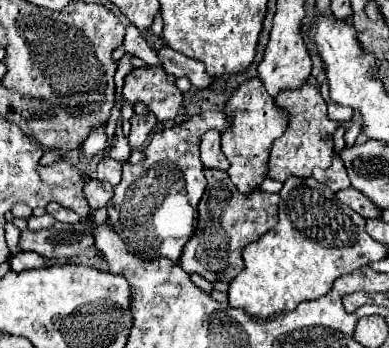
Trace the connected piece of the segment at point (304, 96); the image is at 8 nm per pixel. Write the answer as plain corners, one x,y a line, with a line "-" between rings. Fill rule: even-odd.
303,82
297,90
291,92
279,92
275,98
277,106
285,108
289,112
289,122
287,130
275,144
271,146
271,156
269,156
269,176
273,180
287,180
289,176
299,176
307,178
311,176
313,168
327,168
331,166
333,158
333,134
339,128
339,122
331,120
327,116
327,102
321,96
321,90
317,84

